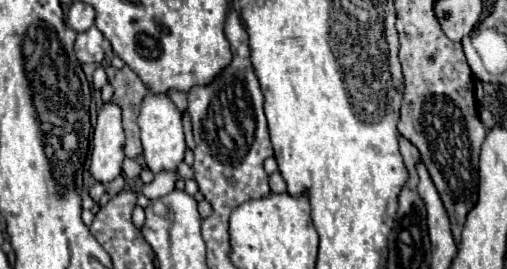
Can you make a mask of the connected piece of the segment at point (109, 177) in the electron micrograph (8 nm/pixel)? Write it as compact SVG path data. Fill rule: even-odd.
M112 102L104 104L98 112L94 128L92 154L90 154L90 176L102 184L112 182L122 172L124 160L124 130L120 120L120 108Z

